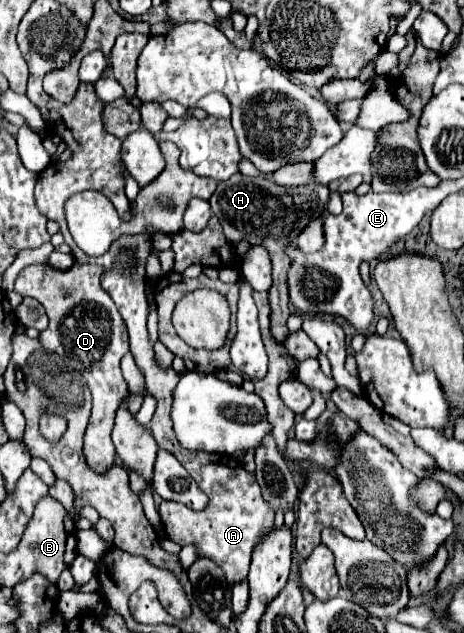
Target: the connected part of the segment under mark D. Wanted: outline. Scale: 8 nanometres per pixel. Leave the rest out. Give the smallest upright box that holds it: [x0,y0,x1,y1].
[16,263,128,475]

